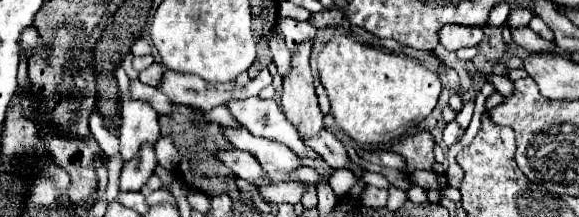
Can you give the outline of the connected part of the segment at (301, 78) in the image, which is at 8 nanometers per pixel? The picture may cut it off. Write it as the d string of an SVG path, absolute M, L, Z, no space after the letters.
M303 43L291 59L293 71L283 79L281 107L301 137L315 137L323 131L323 113L319 109L313 75L309 69L311 43Z

